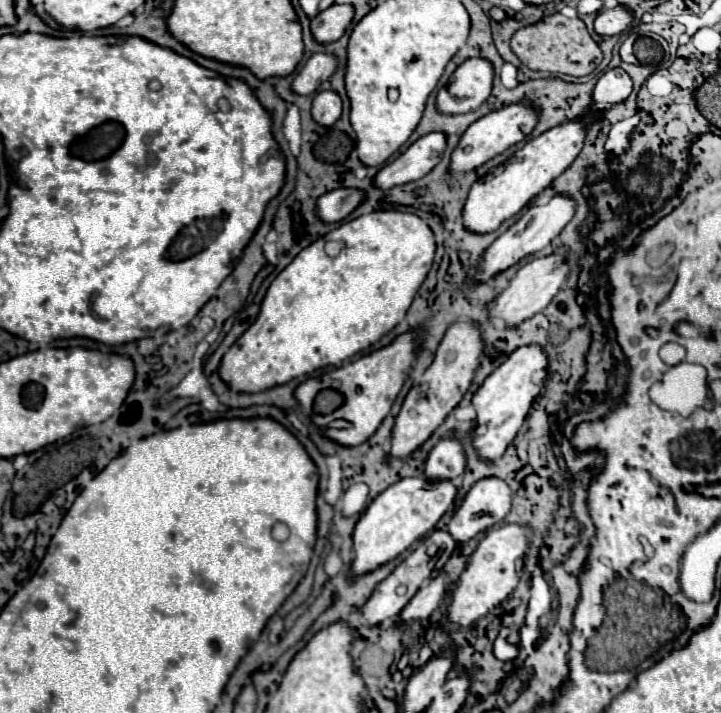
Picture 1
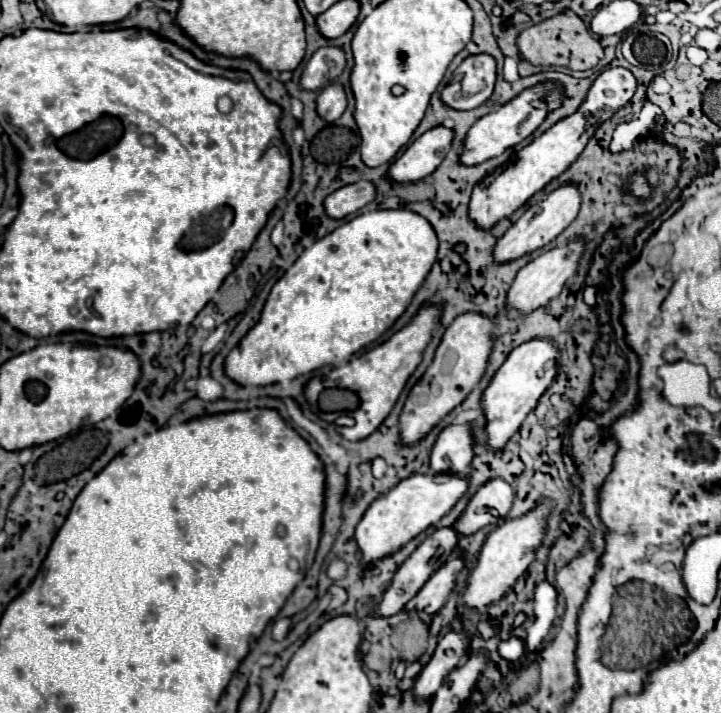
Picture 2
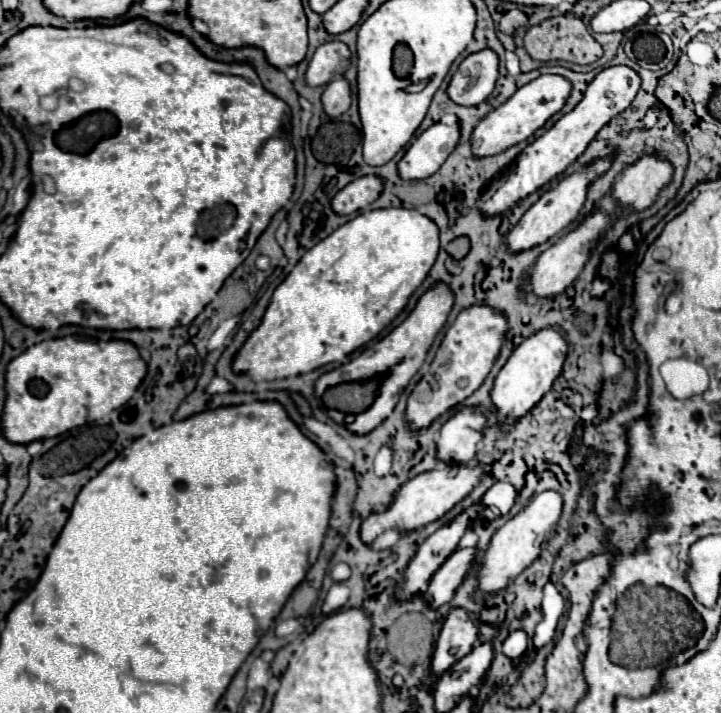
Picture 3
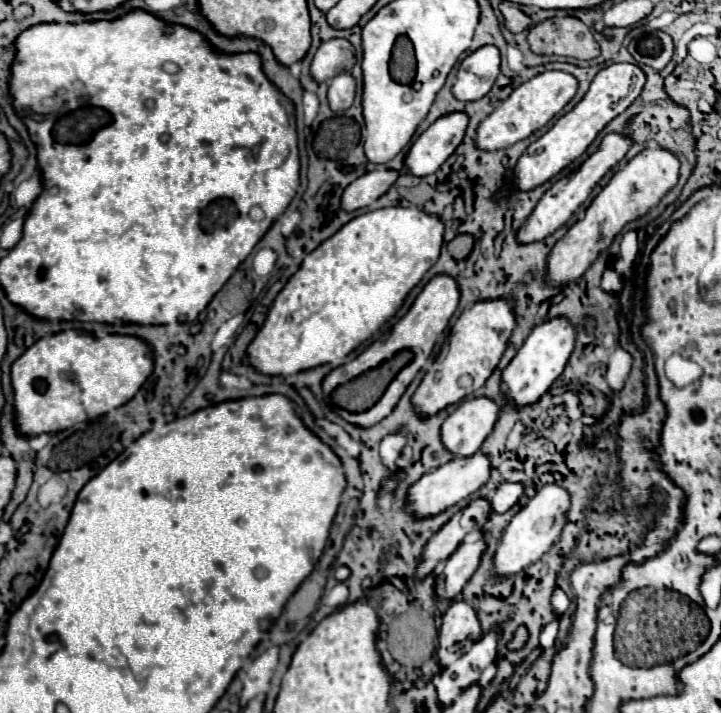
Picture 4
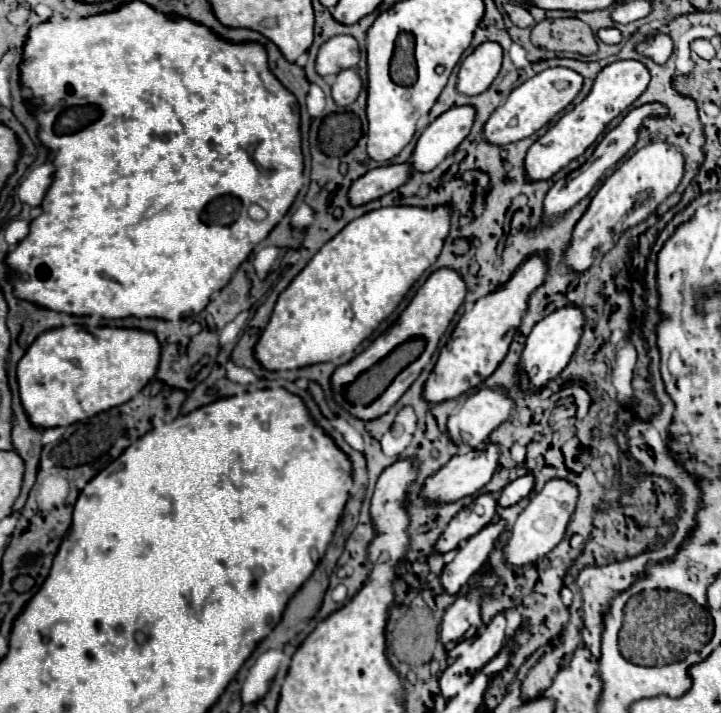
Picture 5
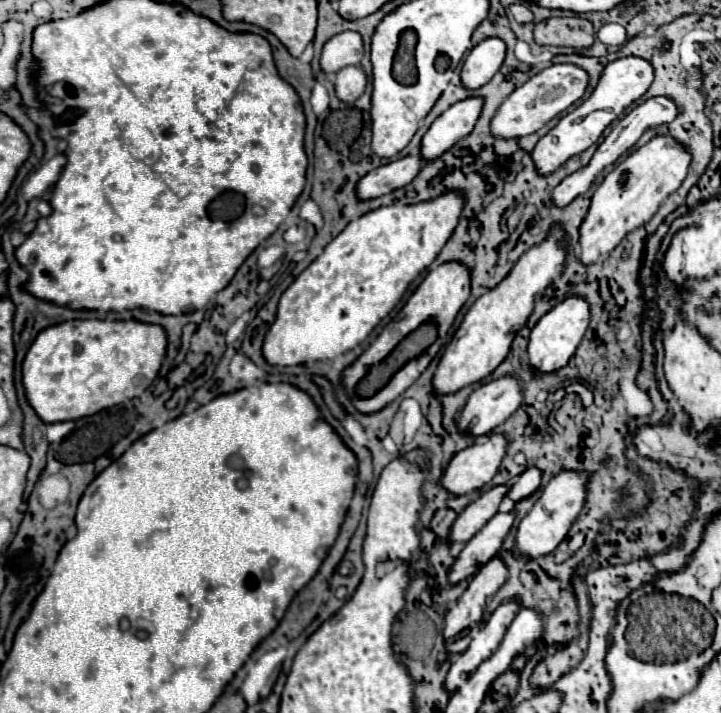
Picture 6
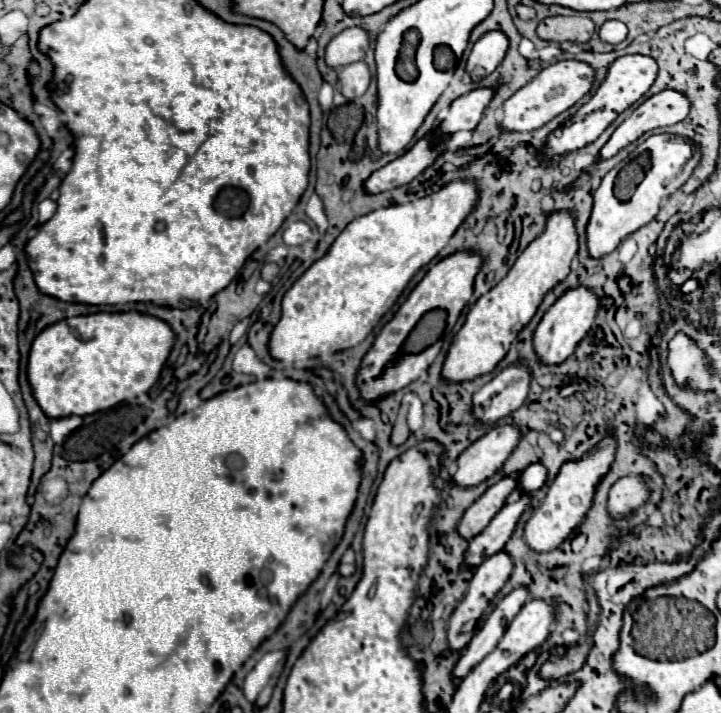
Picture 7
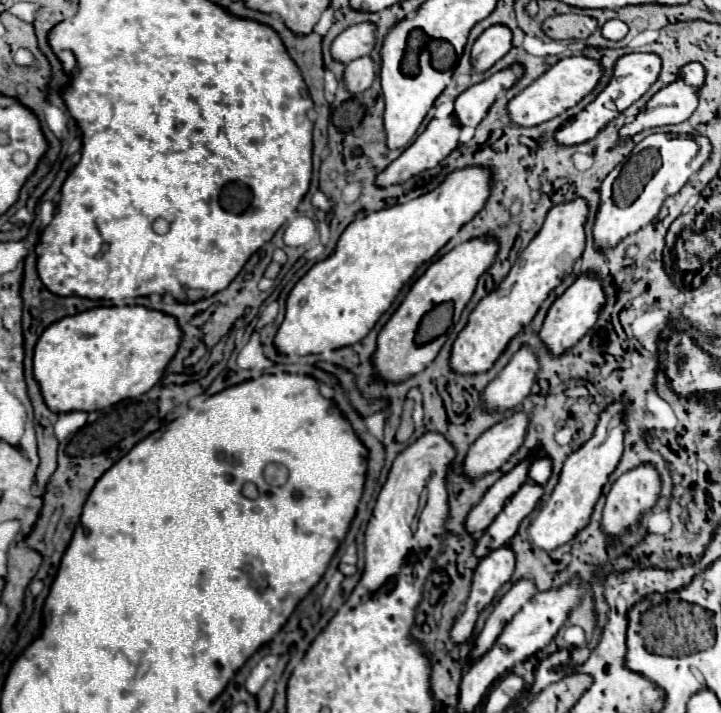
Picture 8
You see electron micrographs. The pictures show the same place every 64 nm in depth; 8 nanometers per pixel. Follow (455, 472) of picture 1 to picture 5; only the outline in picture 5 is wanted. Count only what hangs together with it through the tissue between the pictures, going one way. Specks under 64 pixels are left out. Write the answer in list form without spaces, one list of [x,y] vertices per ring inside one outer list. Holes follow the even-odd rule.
[[[480,388],[448,418],[448,432],[462,448],[480,448],[512,410],[514,400],[506,388]]]

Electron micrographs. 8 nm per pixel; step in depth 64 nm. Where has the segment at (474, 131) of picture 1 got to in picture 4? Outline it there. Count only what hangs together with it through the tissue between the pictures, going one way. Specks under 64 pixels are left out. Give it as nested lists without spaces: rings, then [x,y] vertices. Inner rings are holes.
[[[546,70],[530,78],[528,82],[520,84],[488,118],[484,118],[484,122],[478,126],[476,144],[484,150],[500,150],[528,138],[532,132],[546,126],[574,98],[576,90],[578,80],[568,72]]]

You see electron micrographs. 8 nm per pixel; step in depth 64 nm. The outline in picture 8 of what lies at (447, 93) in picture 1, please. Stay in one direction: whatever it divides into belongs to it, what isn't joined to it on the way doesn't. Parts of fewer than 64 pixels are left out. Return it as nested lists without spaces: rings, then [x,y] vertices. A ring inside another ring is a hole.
[[[494,24],[480,34],[472,48],[472,66],[476,72],[488,70],[496,60],[500,60],[512,48],[512,32],[508,26]]]

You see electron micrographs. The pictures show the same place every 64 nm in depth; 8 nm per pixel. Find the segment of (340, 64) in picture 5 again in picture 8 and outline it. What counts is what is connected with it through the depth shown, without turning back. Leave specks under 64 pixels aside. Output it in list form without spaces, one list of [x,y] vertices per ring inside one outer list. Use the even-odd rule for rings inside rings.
[[[362,22],[346,28],[334,42],[332,42],[332,56],[344,64],[366,56],[372,52],[376,44],[376,24]]]

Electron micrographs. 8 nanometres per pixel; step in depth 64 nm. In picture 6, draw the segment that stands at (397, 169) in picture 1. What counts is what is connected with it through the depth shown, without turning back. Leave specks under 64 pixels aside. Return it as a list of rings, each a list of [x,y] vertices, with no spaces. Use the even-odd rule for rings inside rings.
[[[472,96],[452,104],[444,114],[440,114],[430,130],[424,134],[420,152],[424,160],[434,160],[442,152],[446,152],[460,136],[470,134],[480,118],[484,106],[482,96]]]

